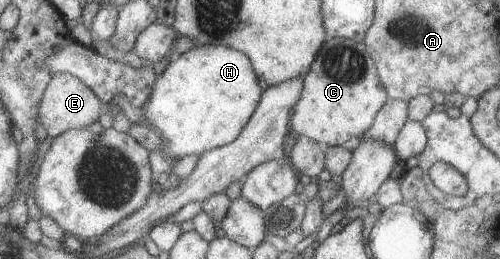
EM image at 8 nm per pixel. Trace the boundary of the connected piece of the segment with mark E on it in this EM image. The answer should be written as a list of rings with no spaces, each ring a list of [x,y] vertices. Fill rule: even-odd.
[[[62,71],[49,82],[41,104],[42,134],[56,138],[70,129],[89,128],[104,113],[104,102],[97,92],[73,73]]]

